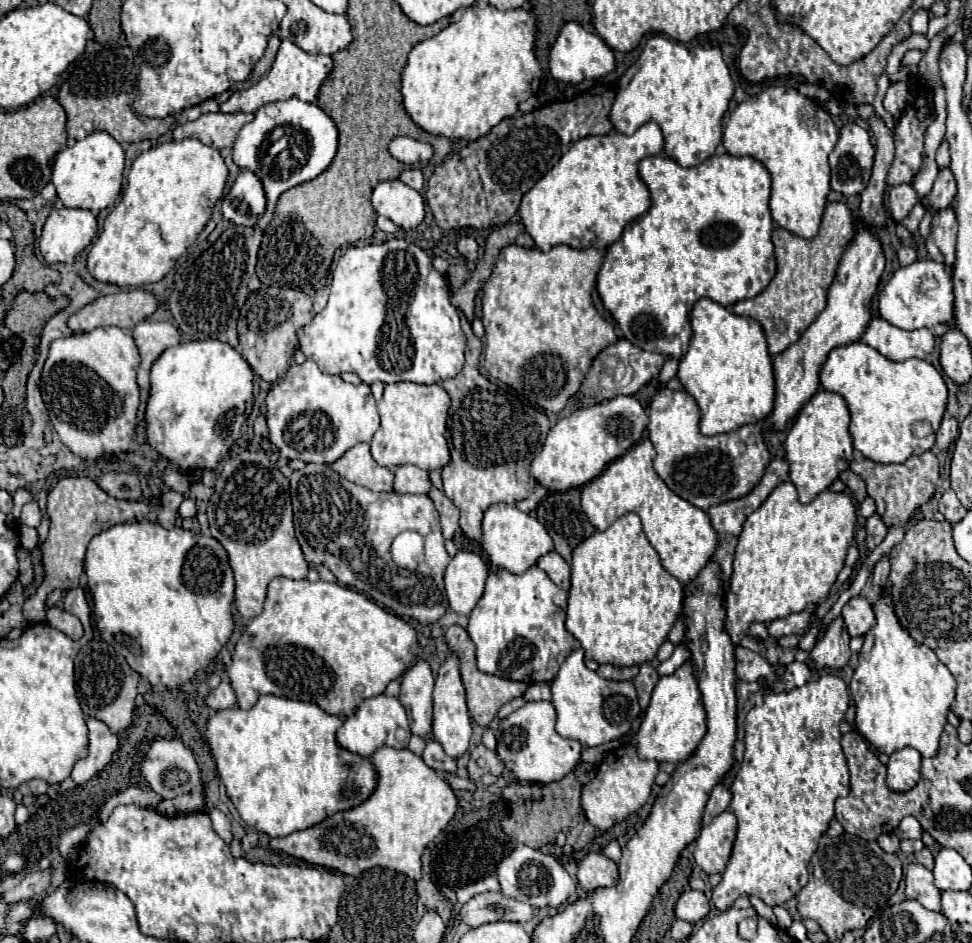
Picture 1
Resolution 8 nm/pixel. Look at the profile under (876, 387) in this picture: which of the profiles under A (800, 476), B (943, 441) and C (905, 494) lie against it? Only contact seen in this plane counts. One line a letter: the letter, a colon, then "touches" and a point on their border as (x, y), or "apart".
A: touches (847, 408)
B: touches (937, 429)
C: touches (897, 462)

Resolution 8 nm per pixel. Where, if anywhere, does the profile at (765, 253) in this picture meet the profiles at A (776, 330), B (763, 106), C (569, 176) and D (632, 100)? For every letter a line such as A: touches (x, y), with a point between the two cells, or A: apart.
A: touches (773, 275)
B: touches (769, 174)
C: touches (649, 194)
D: touches (688, 166)

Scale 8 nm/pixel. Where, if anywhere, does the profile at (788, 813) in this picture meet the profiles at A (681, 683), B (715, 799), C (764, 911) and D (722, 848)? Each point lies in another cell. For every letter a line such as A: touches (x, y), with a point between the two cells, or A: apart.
A: apart
B: touches (730, 798)
C: touches (761, 900)
D: touches (734, 840)

